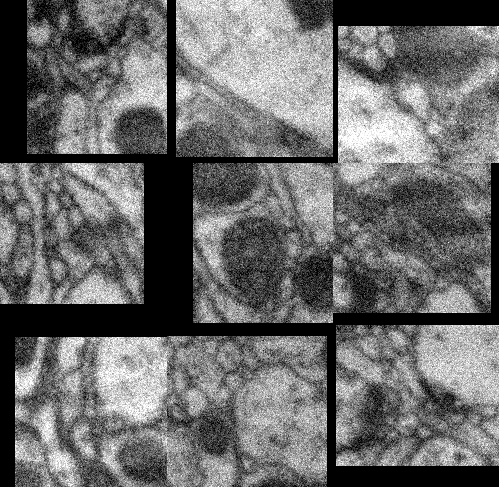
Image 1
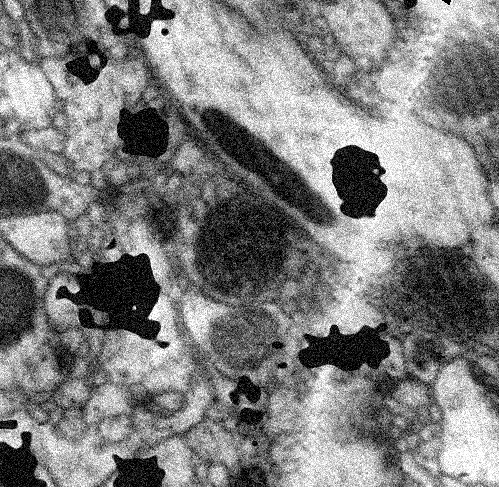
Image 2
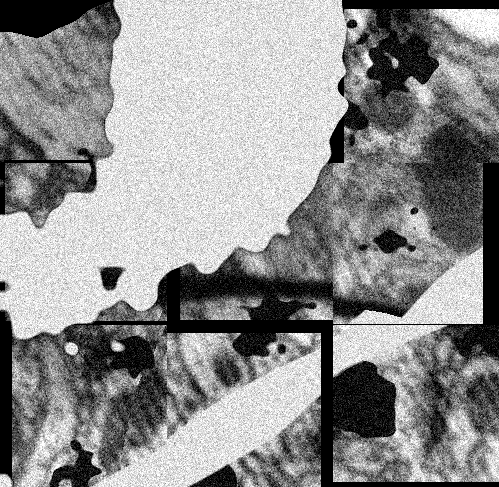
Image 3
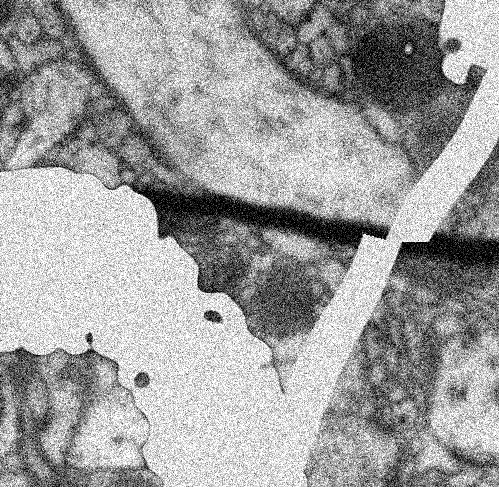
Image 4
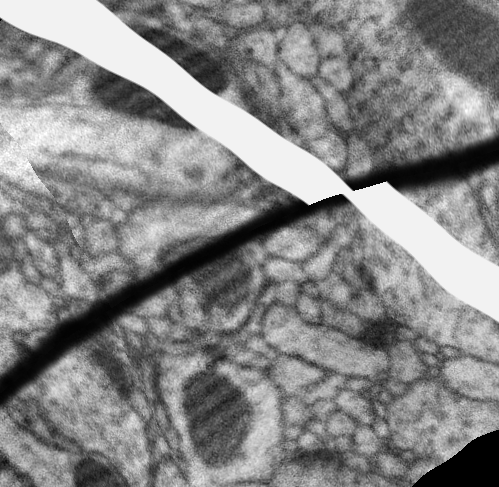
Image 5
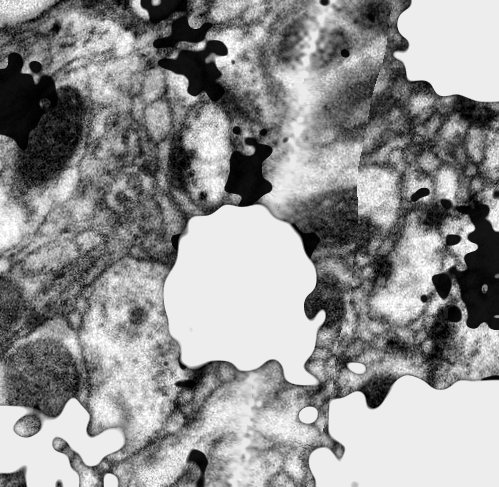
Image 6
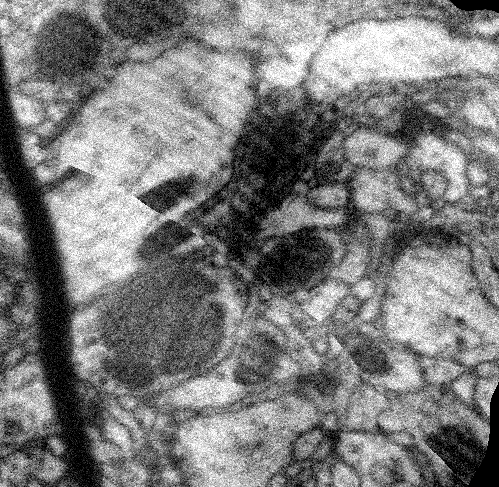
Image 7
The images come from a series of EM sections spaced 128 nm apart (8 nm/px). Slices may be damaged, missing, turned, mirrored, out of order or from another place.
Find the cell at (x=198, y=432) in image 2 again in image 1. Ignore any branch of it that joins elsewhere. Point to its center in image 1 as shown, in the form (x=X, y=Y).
(x=204, y=371)

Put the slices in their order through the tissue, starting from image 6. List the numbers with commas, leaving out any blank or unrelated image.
6, 5, 3, 1, 4, 2, 7

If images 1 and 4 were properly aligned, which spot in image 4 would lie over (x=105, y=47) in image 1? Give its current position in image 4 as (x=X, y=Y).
(x=60, y=138)

